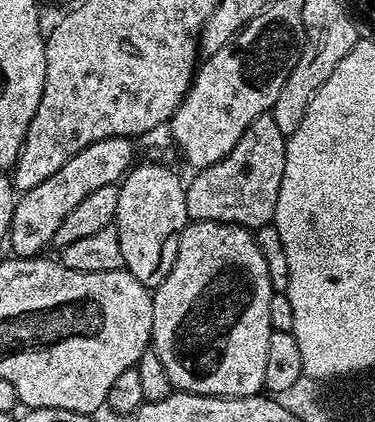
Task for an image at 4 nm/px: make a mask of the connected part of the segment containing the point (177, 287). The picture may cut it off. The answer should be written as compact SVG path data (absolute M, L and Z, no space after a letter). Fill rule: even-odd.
M189 221L180 234L178 256L160 286L152 294L152 341L158 360L170 376L170 384L186 394L209 394L215 398L245 398L264 390L266 351L270 345L272 281L258 252L256 235L245 226L225 222Z

